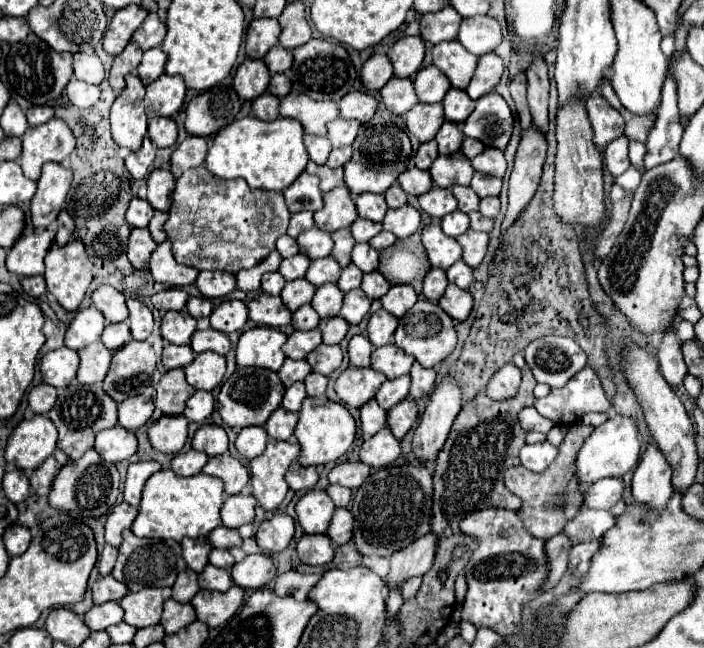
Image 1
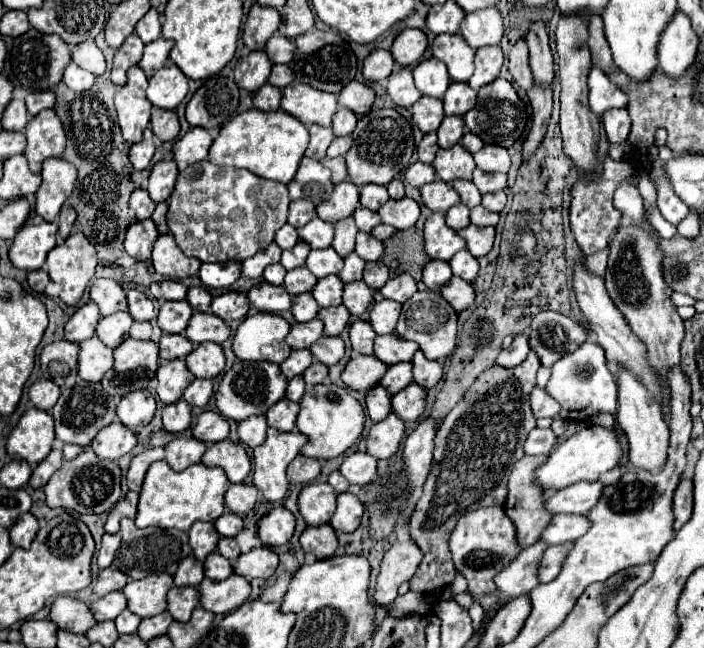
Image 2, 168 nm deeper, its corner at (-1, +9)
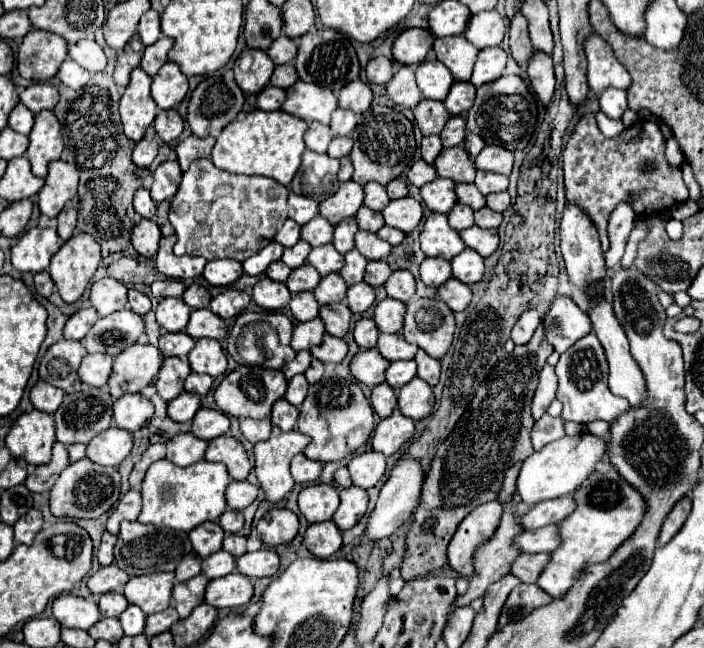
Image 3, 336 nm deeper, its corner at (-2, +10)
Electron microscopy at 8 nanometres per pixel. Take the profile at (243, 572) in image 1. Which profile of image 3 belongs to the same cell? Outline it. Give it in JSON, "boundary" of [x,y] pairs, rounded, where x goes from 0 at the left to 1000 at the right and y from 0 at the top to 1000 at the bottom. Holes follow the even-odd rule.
{"boundary":[[[384,847],[347,853],[335,866],[338,881],[349,890],[386,890],[395,881],[395,856]]]}

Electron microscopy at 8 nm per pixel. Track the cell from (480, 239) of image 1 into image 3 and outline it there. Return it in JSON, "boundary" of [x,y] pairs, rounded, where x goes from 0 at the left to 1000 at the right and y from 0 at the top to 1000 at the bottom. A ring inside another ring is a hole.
{"boundary":[[[670,347],[659,356],[653,356],[656,372],[662,381],[679,387],[685,397],[696,397],[707,384],[707,356],[705,353],[685,353],[679,347]]]}

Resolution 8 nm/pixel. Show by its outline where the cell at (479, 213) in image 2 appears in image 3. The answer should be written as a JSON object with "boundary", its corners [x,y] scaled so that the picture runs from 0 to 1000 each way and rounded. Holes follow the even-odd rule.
{"boundary":[[[685,319],[679,326],[673,326],[673,338],[679,350],[707,350],[713,344],[713,329],[705,329],[693,319]]]}

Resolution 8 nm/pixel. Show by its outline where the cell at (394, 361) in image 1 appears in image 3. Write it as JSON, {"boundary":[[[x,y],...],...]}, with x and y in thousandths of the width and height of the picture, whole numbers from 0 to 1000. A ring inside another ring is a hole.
{"boundary":[[[540,517],[534,539],[551,554],[551,557],[568,557],[568,554],[585,554],[594,542],[591,532],[582,532],[574,526],[571,517]]]}

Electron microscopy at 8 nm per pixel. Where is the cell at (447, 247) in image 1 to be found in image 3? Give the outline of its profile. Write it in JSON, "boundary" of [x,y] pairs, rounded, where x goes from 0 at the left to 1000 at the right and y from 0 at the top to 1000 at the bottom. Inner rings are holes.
{"boundary":[[[614,329],[605,338],[602,353],[597,360],[597,381],[605,397],[631,397],[631,400],[642,400],[656,384],[662,384],[651,356],[645,356],[636,347],[634,332],[628,329]]]}

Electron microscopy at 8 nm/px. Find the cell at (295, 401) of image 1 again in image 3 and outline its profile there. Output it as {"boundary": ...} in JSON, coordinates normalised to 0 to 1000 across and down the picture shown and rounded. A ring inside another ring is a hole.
{"boundary":[[[420,579],[420,582],[415,582],[412,588],[409,588],[409,603],[406,603],[406,619],[412,619],[418,628],[426,628],[429,625],[429,619],[432,619],[432,613],[435,613],[435,603],[438,603],[438,588],[435,588],[435,582],[432,579]]]}

